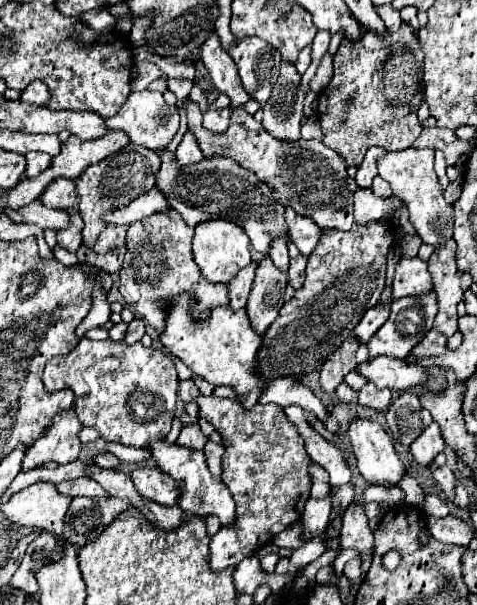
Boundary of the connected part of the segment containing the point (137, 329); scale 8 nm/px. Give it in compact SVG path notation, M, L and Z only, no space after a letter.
M135 317L135 319L129 323L125 341L127 341L127 343L137 343L143 335L145 335L145 323L143 323L139 317Z

